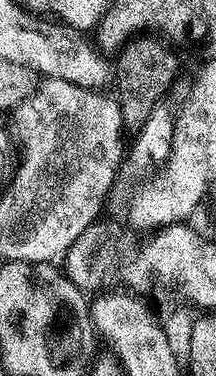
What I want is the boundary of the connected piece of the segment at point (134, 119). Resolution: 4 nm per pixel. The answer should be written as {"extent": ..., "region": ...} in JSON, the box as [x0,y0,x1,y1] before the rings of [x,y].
{"extent":[112,36,178,132],"region":[[[135,36],[118,51],[118,63],[112,66],[112,82],[118,85],[116,97],[122,124],[127,131],[137,132],[144,128],[148,118],[159,109],[158,101],[169,92],[178,74],[178,58],[169,48],[165,41],[157,37]]]}

